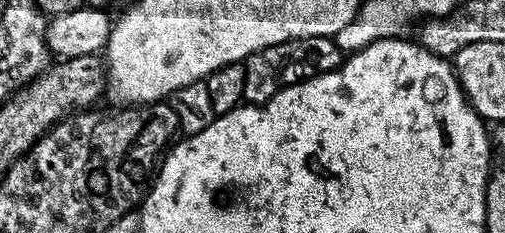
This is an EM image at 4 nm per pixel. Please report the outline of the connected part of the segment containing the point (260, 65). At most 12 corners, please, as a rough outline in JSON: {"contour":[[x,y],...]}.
{"contour":[[328,37],[247,57],[243,98],[264,105],[344,60]]}

